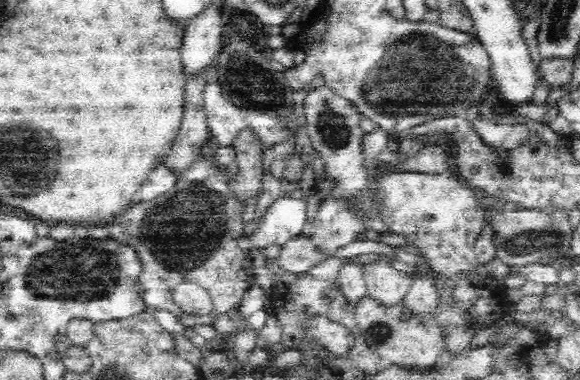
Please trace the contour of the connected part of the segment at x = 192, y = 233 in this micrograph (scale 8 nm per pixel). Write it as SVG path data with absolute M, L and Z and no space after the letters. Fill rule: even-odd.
M212 155L201 156L184 170L175 185L164 194L150 202L140 202L130 210L122 212L107 223L111 238L137 249L144 264L144 271L139 276L138 288L145 306L172 312L188 328L201 325L213 325L218 317L238 309L247 288L254 283L253 259L239 245L239 239L248 229L244 225L246 201L242 200L230 188L224 169ZM192 282L201 284L212 297L213 308L208 314L186 314L173 301L173 290L177 284Z

